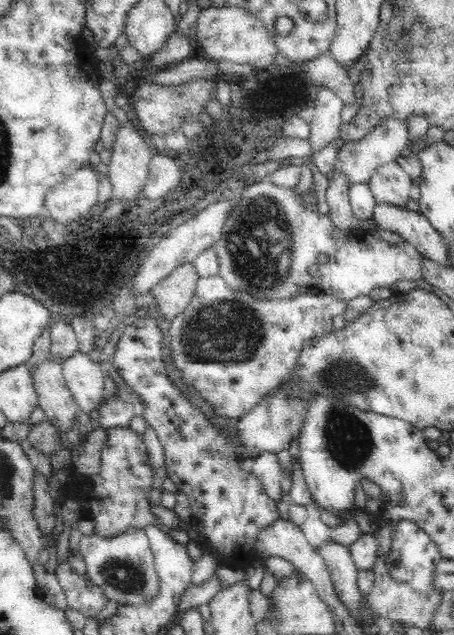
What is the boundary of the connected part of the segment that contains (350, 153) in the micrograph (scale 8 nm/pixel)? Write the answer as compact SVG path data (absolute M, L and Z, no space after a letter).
M387 117L383 123L375 125L373 130L362 139L355 142L347 141L347 143L345 143L345 145L343 145L337 152L332 171L322 179L325 179L325 181L330 180L332 173L339 170L339 172L347 174L347 178L349 178L351 184L368 182L372 173L378 167L397 159L401 150L407 145L407 126L402 121Z

